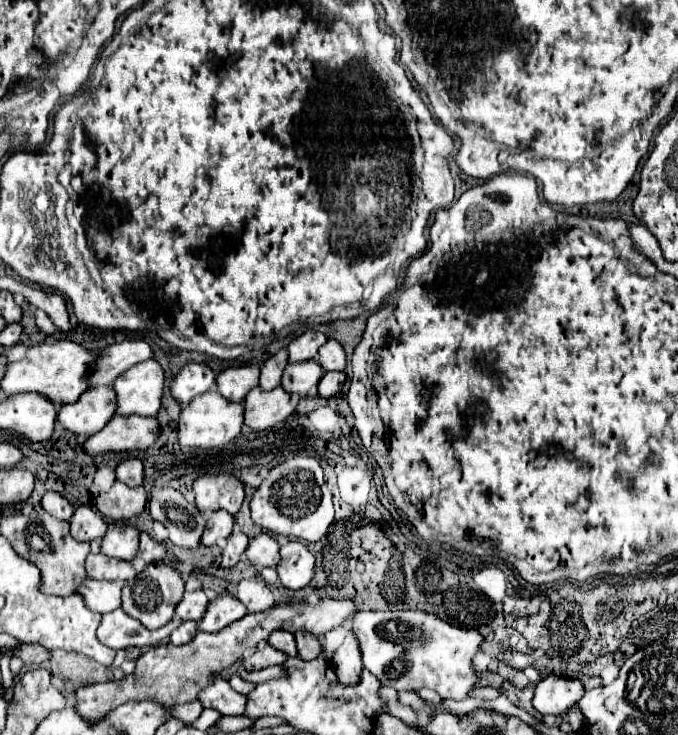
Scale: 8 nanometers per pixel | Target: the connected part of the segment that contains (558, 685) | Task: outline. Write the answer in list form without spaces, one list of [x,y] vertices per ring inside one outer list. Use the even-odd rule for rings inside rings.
[[[556,674],[546,676],[538,682],[534,692],[534,708],[540,714],[564,716],[580,698],[584,696],[584,686],[576,678],[560,678]]]

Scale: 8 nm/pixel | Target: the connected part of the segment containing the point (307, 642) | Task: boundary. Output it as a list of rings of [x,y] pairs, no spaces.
[[[296,632],[296,644],[298,644],[298,656],[302,660],[314,660],[320,654],[320,642],[314,634],[308,632]]]

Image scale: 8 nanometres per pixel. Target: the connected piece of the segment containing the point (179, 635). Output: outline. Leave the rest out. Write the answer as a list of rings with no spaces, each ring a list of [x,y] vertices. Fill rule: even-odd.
[[[188,620],[184,624],[180,624],[172,634],[170,634],[170,642],[180,646],[180,644],[188,644],[192,640],[192,636],[196,634],[196,622]]]

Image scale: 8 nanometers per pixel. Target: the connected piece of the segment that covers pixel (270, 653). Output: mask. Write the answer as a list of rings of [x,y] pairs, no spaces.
[[[264,646],[260,650],[256,650],[252,656],[248,656],[246,660],[242,660],[246,670],[262,670],[268,666],[276,666],[276,664],[284,664],[286,662],[286,654],[272,648],[272,646]]]

